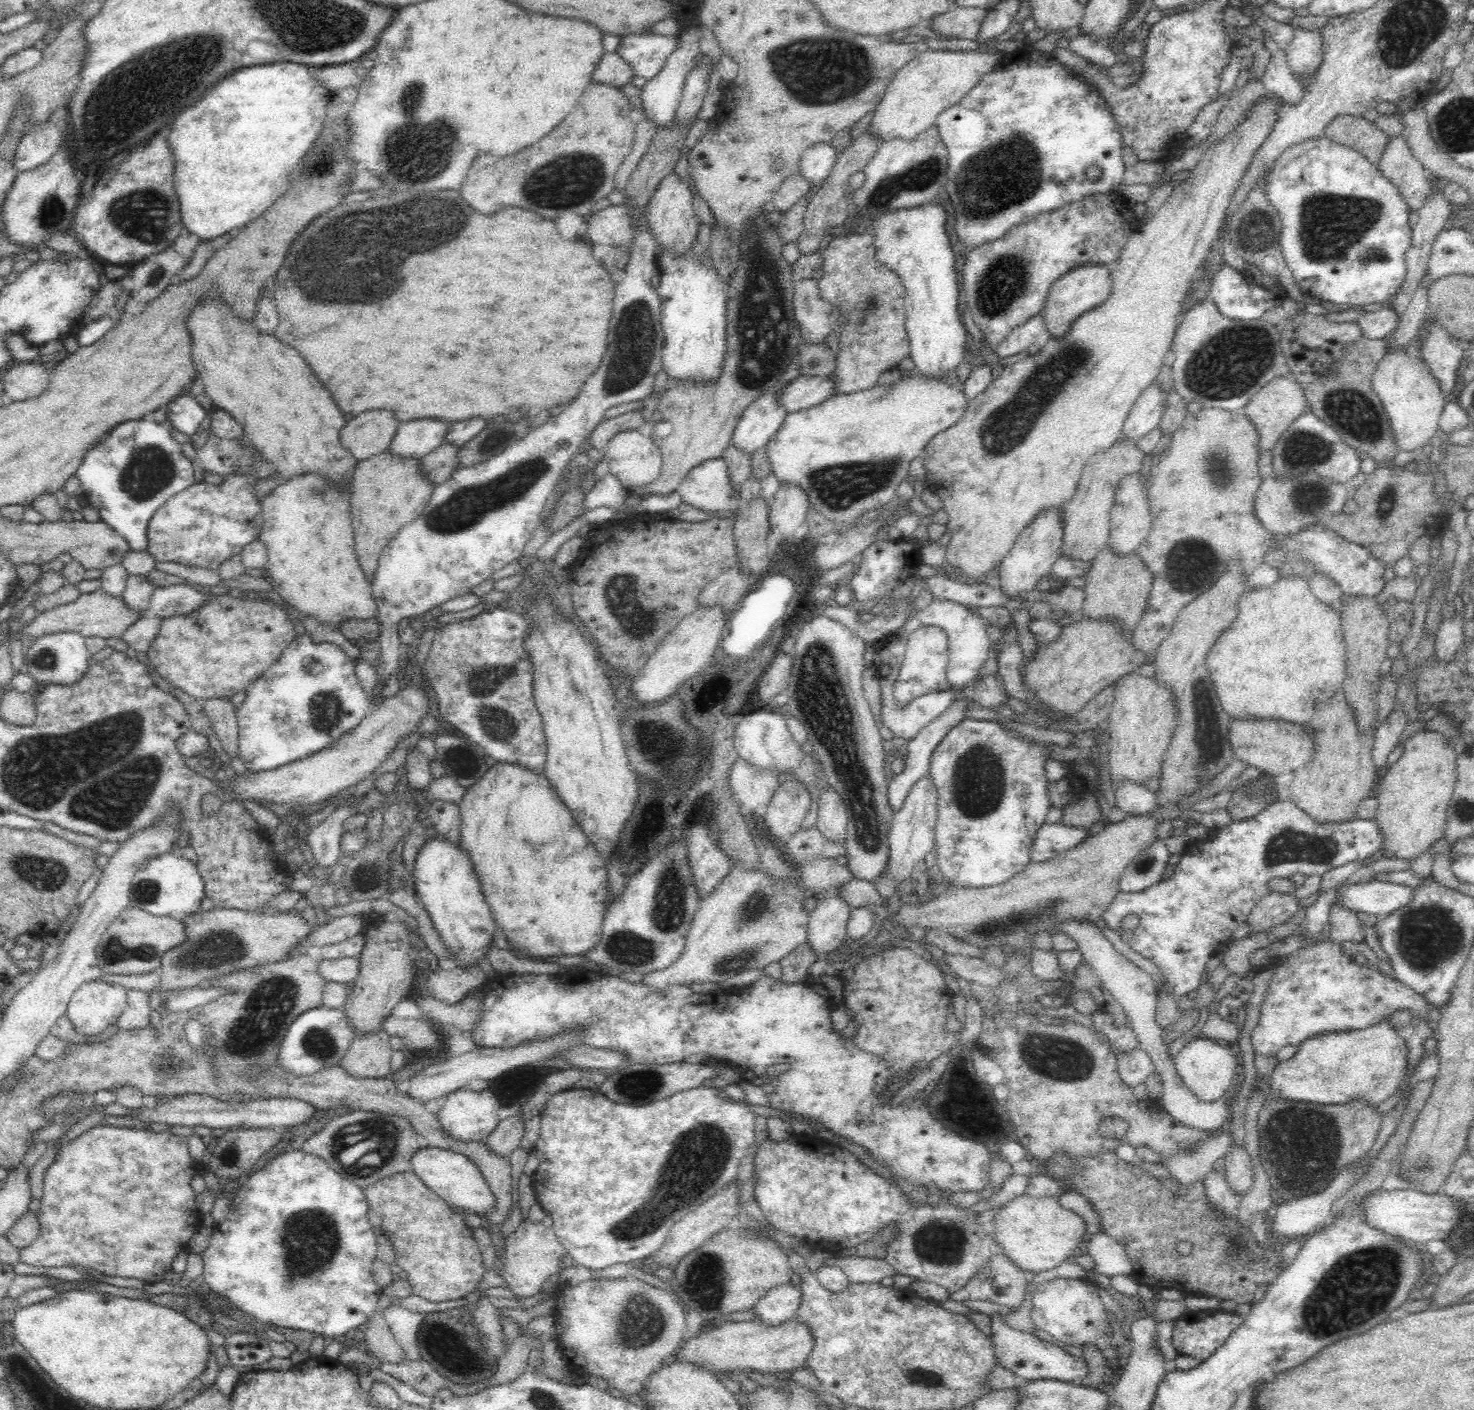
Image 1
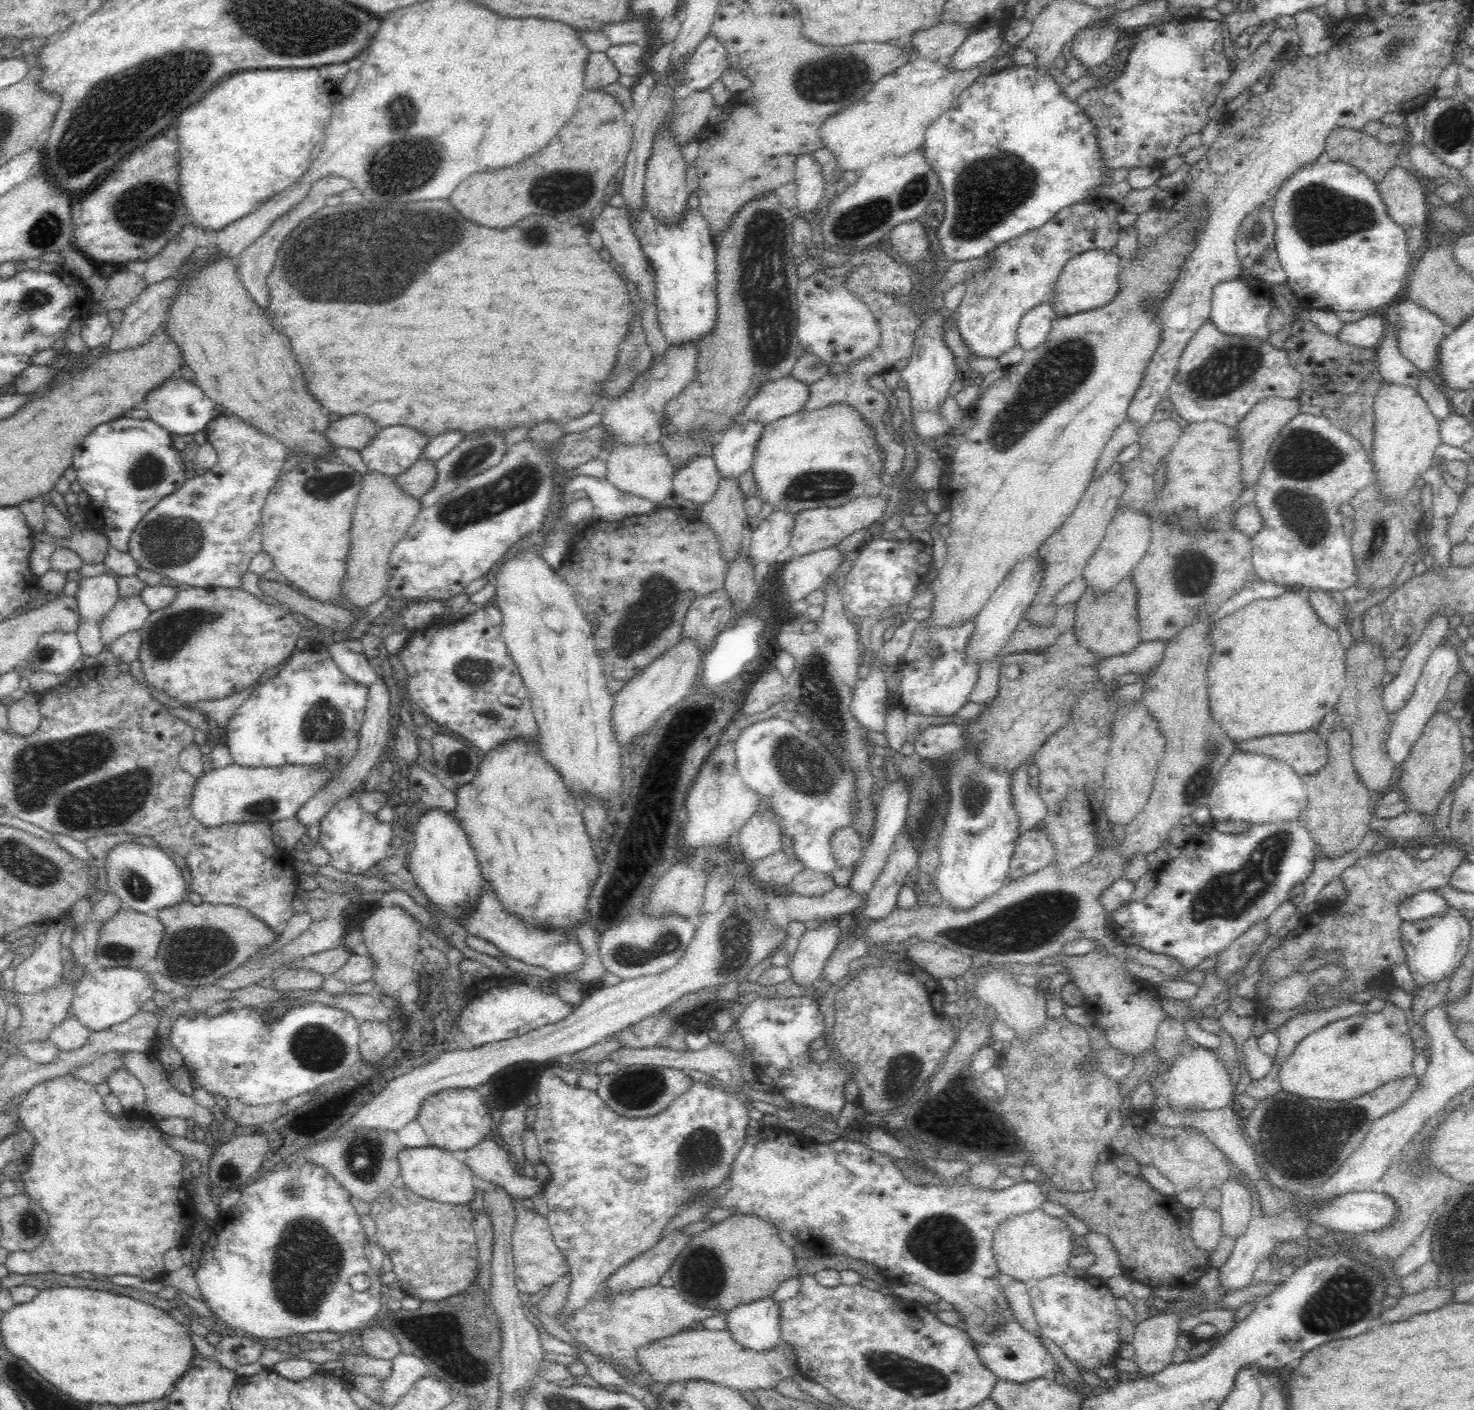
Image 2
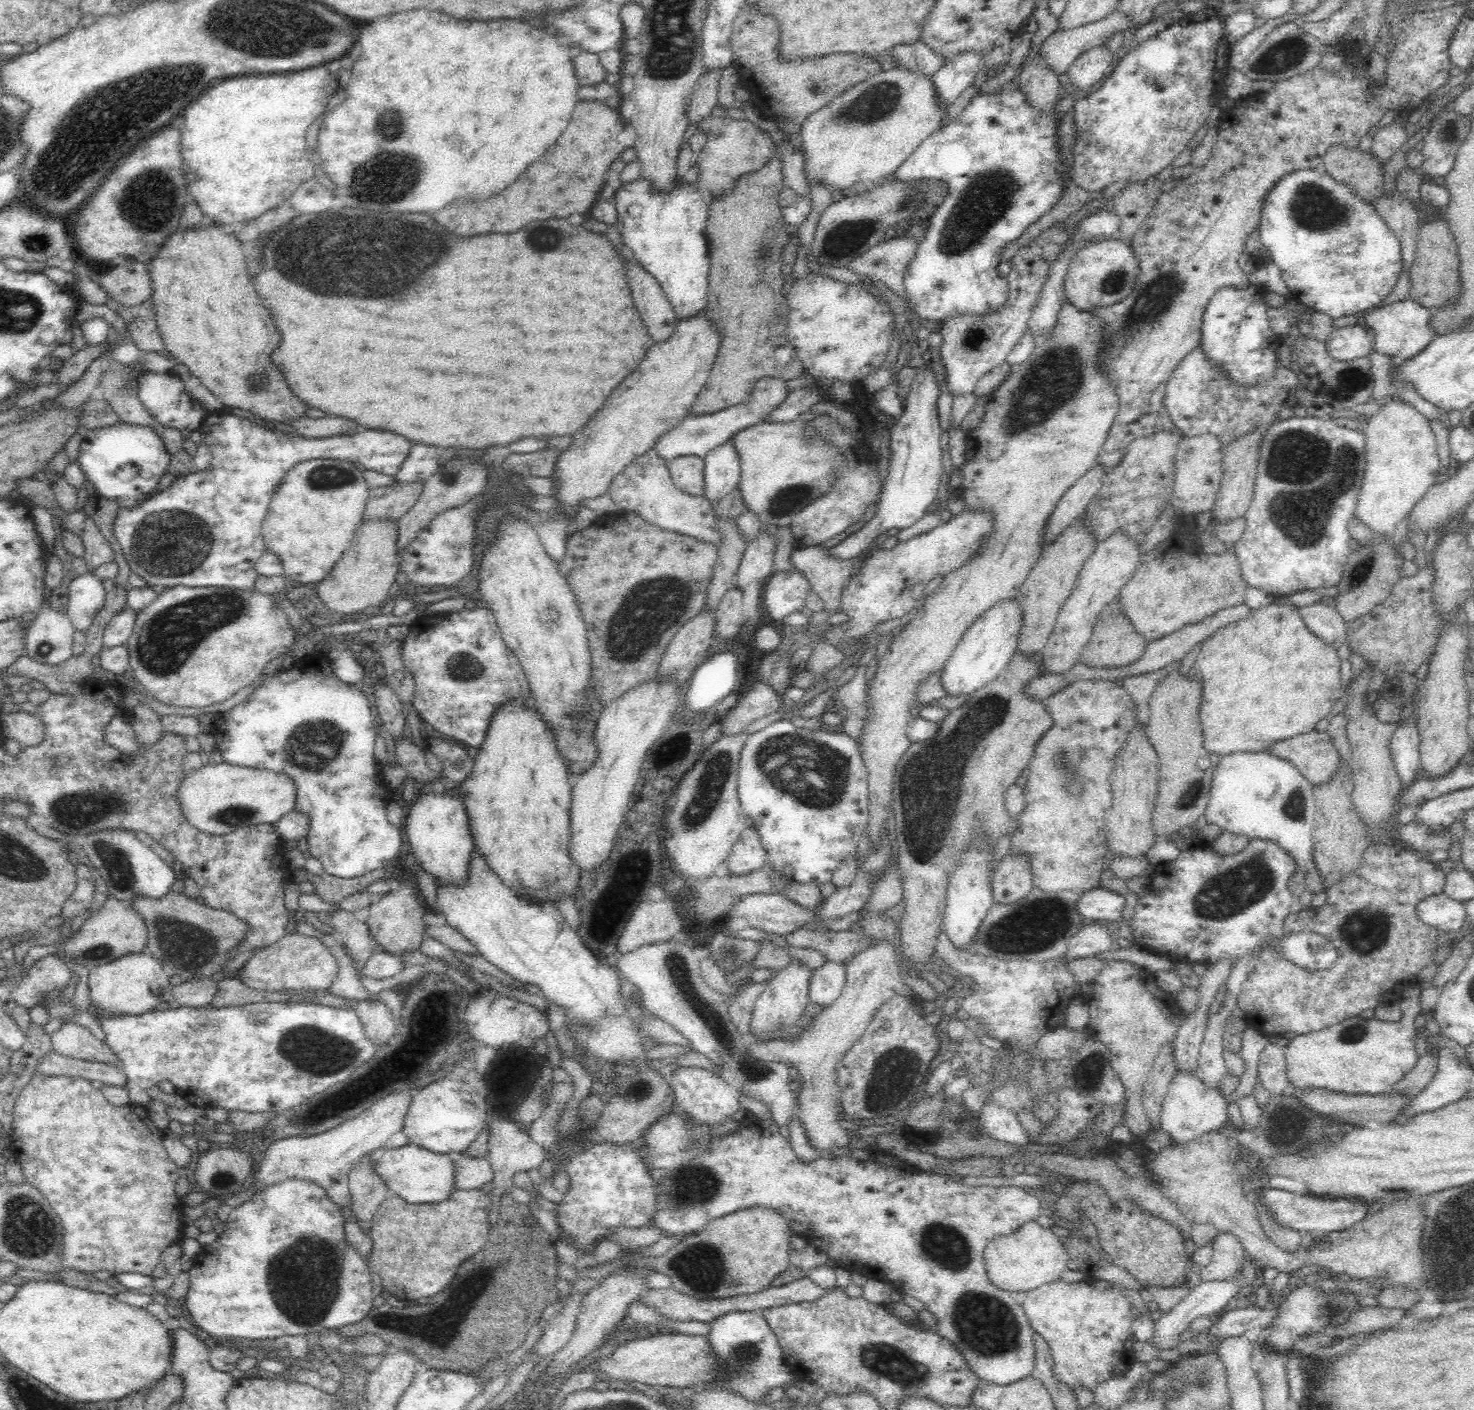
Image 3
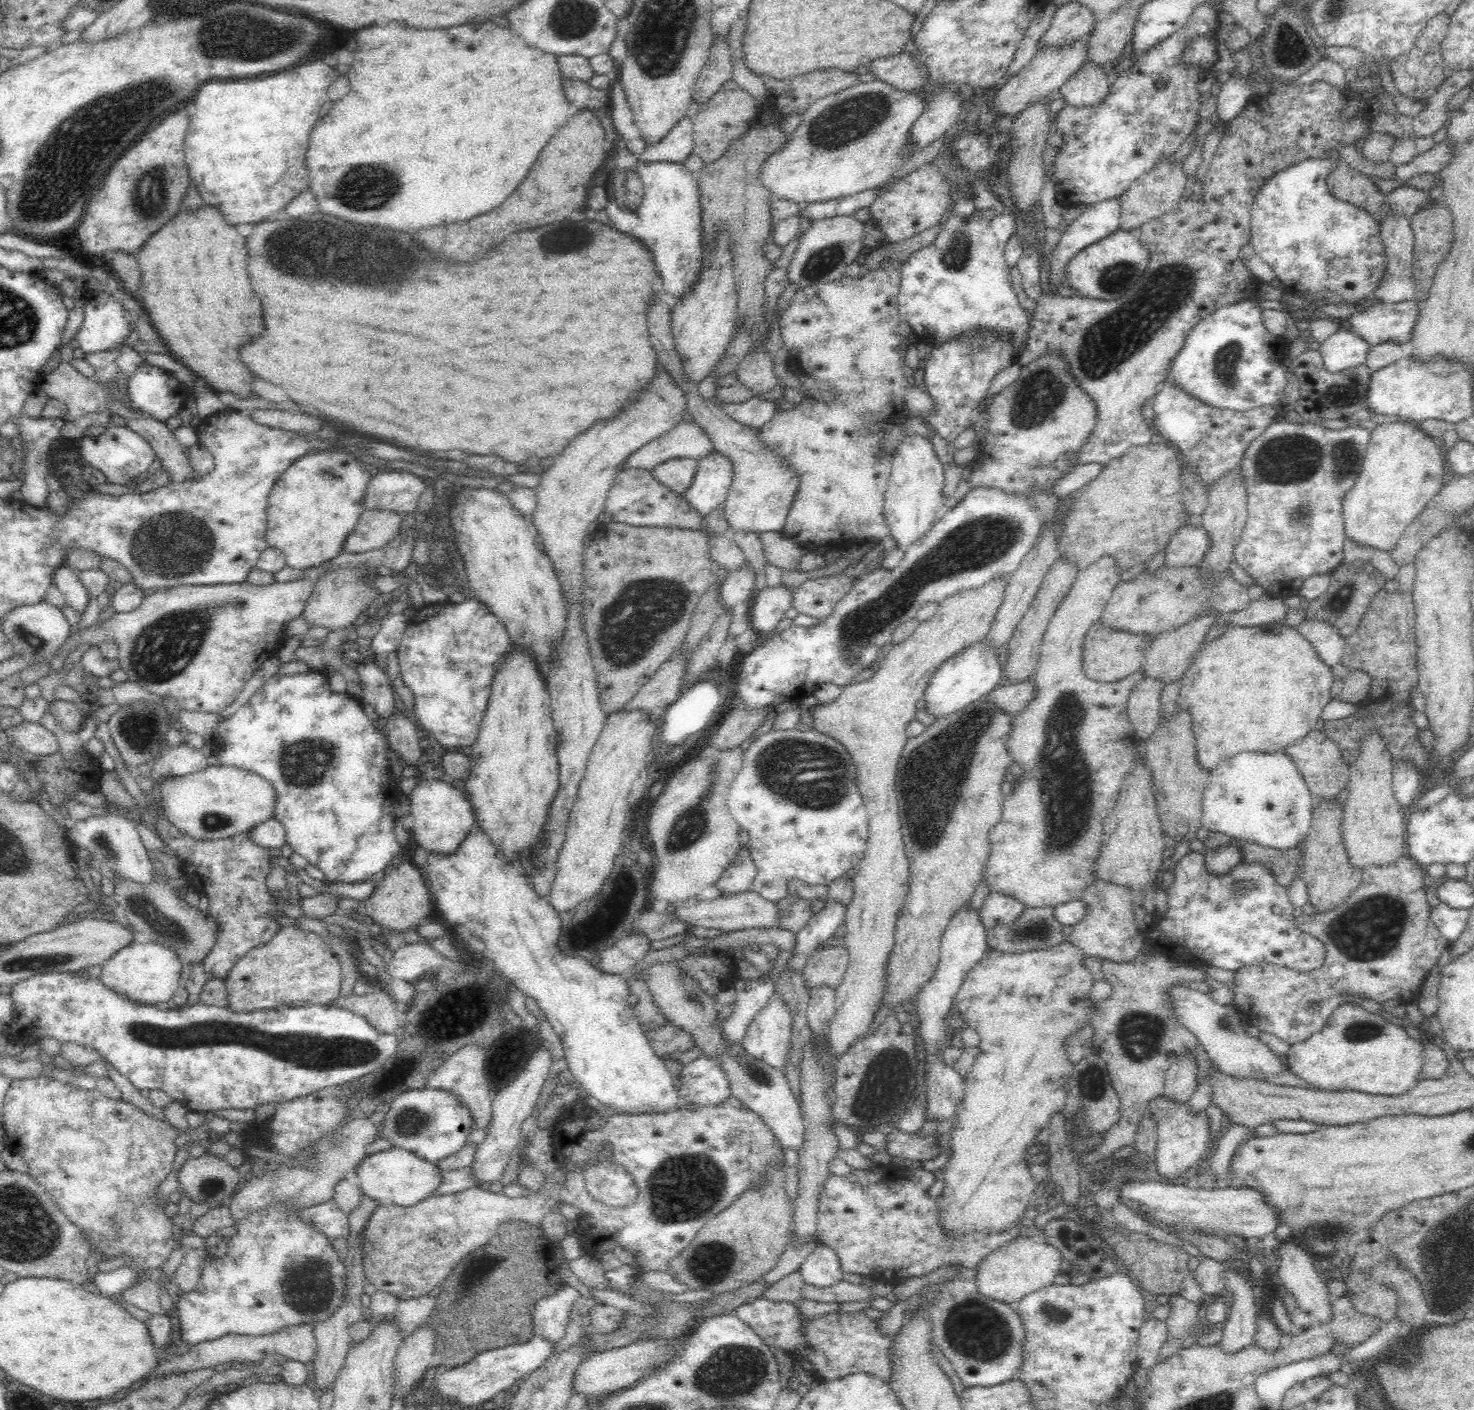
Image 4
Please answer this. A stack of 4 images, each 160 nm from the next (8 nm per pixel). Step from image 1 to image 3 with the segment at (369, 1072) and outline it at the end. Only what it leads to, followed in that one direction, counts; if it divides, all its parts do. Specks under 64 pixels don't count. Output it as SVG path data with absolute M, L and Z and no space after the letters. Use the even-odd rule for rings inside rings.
M378 999L357 1000L351 1004L357 1014L366 1037L379 1047L388 1043L395 1035L397 1025L392 1011Z

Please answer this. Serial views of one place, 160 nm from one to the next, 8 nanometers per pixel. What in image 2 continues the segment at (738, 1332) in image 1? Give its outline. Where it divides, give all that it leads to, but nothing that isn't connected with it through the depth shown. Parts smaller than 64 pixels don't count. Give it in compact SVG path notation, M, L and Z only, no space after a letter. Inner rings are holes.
M694 1326L640 1348L638 1363L645 1372L650 1374L654 1382L662 1384L684 1382L684 1380L704 1380L737 1391L756 1388L775 1389L776 1382L788 1377L798 1377L799 1370L794 1346L786 1344L781 1338L776 1346L775 1350L756 1353L734 1342L732 1333L727 1328L708 1330Z

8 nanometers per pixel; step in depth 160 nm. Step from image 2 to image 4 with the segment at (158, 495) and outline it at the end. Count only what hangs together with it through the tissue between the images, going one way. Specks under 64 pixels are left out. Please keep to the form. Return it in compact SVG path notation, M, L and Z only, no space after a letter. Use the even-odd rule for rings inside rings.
M111 425L99 436L82 436L76 441L78 454L82 460L101 470L106 476L106 482L110 484L126 484L129 480L140 476L150 468L150 464L156 460L155 450L146 442L143 436L128 427Z

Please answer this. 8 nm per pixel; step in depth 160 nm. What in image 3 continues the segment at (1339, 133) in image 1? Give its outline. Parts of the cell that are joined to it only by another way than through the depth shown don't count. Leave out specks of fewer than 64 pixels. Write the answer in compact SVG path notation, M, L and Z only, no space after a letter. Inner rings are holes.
M1332 146L1324 155L1321 169L1329 174L1336 182L1347 184L1360 198L1373 202L1383 196L1383 163L1371 151L1361 151L1356 148L1345 146Z

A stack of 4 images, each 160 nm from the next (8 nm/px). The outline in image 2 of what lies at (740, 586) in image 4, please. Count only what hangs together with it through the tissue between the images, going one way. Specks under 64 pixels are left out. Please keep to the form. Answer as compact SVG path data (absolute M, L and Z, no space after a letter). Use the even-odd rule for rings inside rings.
M775 510L748 533L748 554L753 564L766 562L770 566L781 558L782 550L790 546L794 528L794 512Z

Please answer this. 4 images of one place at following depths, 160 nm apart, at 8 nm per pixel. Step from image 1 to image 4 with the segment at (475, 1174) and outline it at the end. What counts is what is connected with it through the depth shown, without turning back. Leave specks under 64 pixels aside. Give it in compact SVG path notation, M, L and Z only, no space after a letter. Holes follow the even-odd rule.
M390 1147L369 1154L358 1166L355 1172L360 1178L361 1192L378 1201L380 1205L395 1204L409 1207L429 1197L439 1187L443 1172L436 1162L428 1162L418 1158L413 1152L403 1148Z

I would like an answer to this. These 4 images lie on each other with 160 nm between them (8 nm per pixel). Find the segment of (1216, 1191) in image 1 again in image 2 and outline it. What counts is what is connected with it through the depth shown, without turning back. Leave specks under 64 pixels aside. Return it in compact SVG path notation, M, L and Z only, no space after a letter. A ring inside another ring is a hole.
M1201 1203L1191 1212L1190 1233L1193 1244L1200 1250L1215 1251L1223 1237L1222 1215L1219 1210L1206 1209Z

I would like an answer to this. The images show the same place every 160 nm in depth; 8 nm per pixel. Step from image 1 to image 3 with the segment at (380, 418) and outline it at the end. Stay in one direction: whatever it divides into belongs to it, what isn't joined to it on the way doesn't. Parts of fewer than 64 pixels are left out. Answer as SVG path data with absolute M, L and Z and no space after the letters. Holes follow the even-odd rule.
M340 416L334 418L310 418L298 417L291 422L292 428L303 437L326 438L336 435L344 435L344 428L354 428L354 420L344 420Z

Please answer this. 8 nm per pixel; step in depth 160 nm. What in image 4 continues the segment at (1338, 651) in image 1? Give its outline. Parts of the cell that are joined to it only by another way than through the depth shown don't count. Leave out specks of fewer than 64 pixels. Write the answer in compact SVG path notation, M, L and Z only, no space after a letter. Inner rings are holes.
M1282 618L1282 620L1278 620L1278 622L1271 622L1260 626L1230 626L1224 634L1211 640L1201 649L1199 654L1195 656L1194 662L1181 676L1182 686L1176 700L1175 708L1185 710L1192 714L1193 723L1191 729L1196 738L1196 755L1202 769L1211 772L1222 760L1226 760L1226 758L1230 758L1230 756L1234 756L1234 754L1238 754L1238 752L1262 752L1271 754L1282 751L1286 746L1297 744L1314 729L1316 722L1320 720L1324 706L1332 699L1330 688L1335 677L1331 671L1331 667L1326 666L1324 662L1320 660L1320 657L1316 654L1310 642L1299 633L1297 627L1283 625L1284 622L1285 620Z

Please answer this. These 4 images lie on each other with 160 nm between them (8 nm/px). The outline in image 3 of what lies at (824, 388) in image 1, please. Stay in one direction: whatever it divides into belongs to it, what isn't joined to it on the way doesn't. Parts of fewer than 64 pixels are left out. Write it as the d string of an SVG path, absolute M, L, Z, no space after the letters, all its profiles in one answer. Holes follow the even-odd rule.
M776 377L759 378L755 384L755 390L745 402L741 404L720 410L712 414L685 416L678 426L671 428L667 433L659 436L653 446L653 449L662 457L668 460L678 458L678 456L699 456L704 458L712 448L724 444L731 440L734 433L740 429L752 426L765 420L768 411L776 406L782 406L784 398L790 394L785 381Z

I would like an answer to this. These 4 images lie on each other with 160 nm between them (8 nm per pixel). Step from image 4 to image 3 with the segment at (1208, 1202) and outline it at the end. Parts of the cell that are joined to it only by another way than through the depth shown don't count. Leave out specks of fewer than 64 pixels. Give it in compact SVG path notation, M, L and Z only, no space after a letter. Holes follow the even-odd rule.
M1267 1186L1261 1192L1262 1204L1265 1204L1266 1208L1271 1210L1274 1219L1278 1222L1278 1225L1284 1225L1298 1232L1306 1231L1318 1231L1320 1236L1326 1236L1326 1234L1340 1232L1340 1230L1346 1230L1350 1228L1350 1224L1361 1224L1362 1220L1366 1218L1368 1214L1368 1207L1370 1203L1363 1200L1352 1200L1352 1198L1332 1198L1326 1196L1312 1196L1311 1194L1295 1194L1290 1191L1281 1190Z

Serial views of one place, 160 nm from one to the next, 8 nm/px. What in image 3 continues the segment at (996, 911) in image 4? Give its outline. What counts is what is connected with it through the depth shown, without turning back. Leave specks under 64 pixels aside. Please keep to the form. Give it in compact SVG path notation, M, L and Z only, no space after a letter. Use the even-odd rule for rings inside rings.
M1010 854L1002 858L992 877L994 903L1012 904L1022 900L1033 888L1029 854Z

